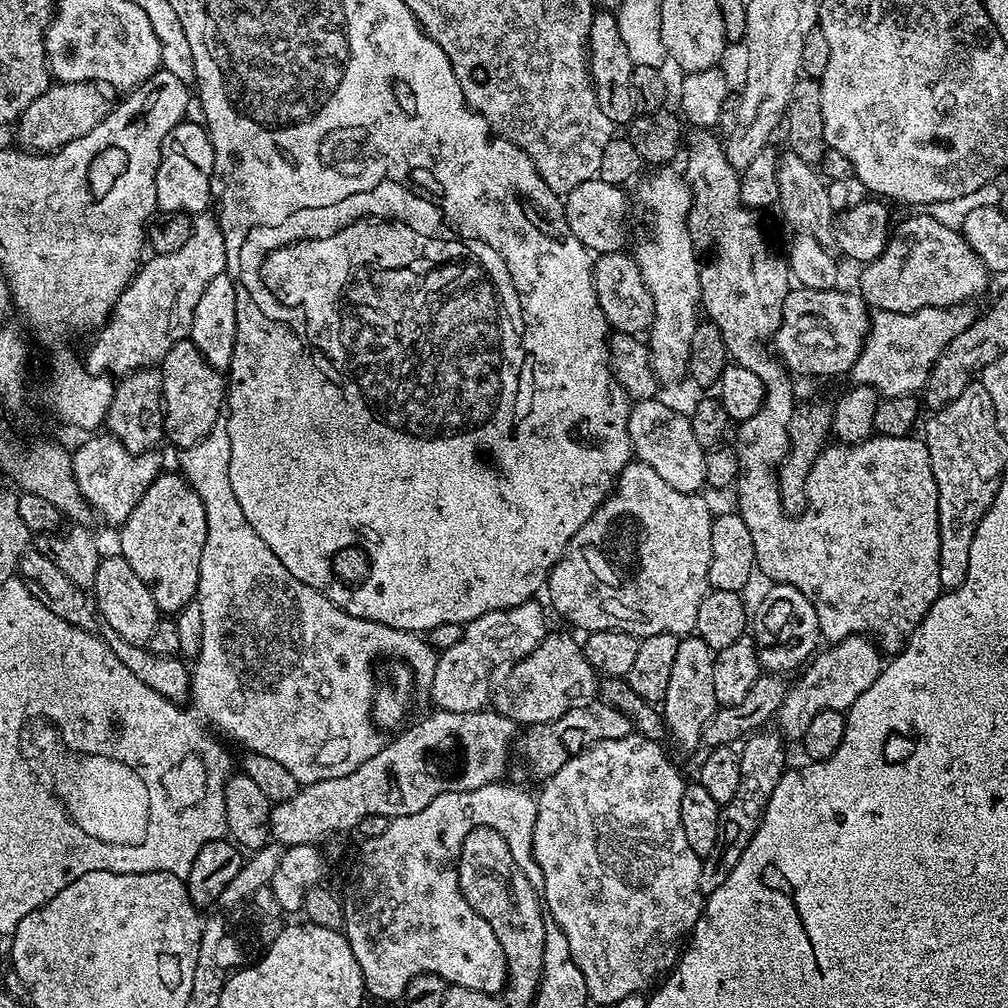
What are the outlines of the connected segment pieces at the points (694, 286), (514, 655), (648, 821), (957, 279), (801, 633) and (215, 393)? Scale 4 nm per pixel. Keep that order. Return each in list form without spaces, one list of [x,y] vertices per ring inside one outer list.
[[[656,170],[652,177],[640,188],[640,204],[648,215],[648,236],[652,244],[640,244],[634,251],[636,265],[640,268],[642,278],[652,295],[654,316],[652,326],[646,333],[648,353],[652,356],[652,365],[656,379],[661,382],[680,380],[688,376],[688,359],[690,358],[690,338],[694,338],[694,330],[701,315],[700,303],[700,262],[696,245],[688,229],[688,215],[692,209],[692,189],[689,181],[676,172]]]
[[[533,598],[506,610],[490,610],[464,625],[462,642],[443,649],[437,655],[434,678],[430,685],[432,700],[442,712],[483,712],[489,707],[494,691],[492,671],[499,664],[511,665],[532,655],[549,635],[545,605]]]
[[[639,734],[588,744],[585,752],[580,752],[577,756],[569,755],[562,767],[550,779],[543,781],[541,788],[544,789],[538,792],[534,822],[534,858],[538,866],[542,866],[543,907],[547,915],[554,918],[562,934],[566,934],[574,966],[578,966],[578,970],[582,970],[582,978],[586,978],[588,999],[593,1005],[610,1006],[622,998],[630,998],[630,994],[647,993],[661,977],[671,972],[682,948],[679,940],[683,941],[691,933],[704,907],[705,897],[700,890],[702,857],[690,850],[690,842],[686,842],[686,834],[682,831],[682,790],[686,780],[685,777],[680,777],[679,770],[668,761],[667,754],[660,747],[657,741]]]
[[[917,214],[908,216],[900,225],[891,229],[888,245],[882,250],[878,258],[863,265],[860,271],[859,295],[863,296],[869,309],[880,311],[912,312],[922,310],[923,307],[954,307],[956,304],[972,302],[975,296],[984,292],[988,284],[990,273],[982,258],[970,250],[963,235],[950,226],[942,226],[934,218]]]
[[[773,583],[771,587],[760,604],[760,613],[754,616],[754,639],[759,645],[761,669],[768,674],[789,674],[799,664],[807,665],[817,651],[816,643],[822,640],[820,623],[810,598],[802,590],[789,584]]]
[[[192,339],[176,340],[158,365],[164,395],[164,434],[180,450],[202,442],[221,419],[226,404],[226,380],[194,346]]]

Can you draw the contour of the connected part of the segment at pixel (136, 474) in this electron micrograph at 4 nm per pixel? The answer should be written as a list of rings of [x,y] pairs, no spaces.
[[[100,434],[89,435],[92,437],[72,452],[72,469],[76,475],[76,485],[80,487],[84,499],[99,515],[101,512],[110,523],[122,526],[130,510],[134,510],[134,506],[142,502],[142,494],[146,494],[146,490],[150,490],[150,486],[160,476],[162,465],[159,451],[131,452],[117,436],[96,435]]]

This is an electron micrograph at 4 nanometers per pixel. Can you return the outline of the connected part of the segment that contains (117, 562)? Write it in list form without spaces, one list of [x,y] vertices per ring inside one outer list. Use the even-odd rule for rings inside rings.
[[[119,554],[113,556],[105,555],[98,566],[98,574],[94,578],[94,586],[91,591],[94,593],[94,603],[101,621],[108,623],[112,632],[117,632],[119,639],[128,644],[147,646],[150,642],[150,634],[154,626],[162,619],[160,607],[154,602],[154,594],[134,574],[134,569],[126,558]]]

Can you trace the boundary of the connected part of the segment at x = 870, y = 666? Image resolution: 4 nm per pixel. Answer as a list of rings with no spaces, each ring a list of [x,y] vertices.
[[[867,635],[848,636],[828,646],[828,649],[817,651],[807,665],[804,677],[789,687],[784,704],[778,713],[779,731],[785,741],[803,741],[811,720],[822,710],[838,710],[844,712],[858,698],[858,694],[866,694],[870,686],[878,678],[882,670],[881,649],[875,639]]]

